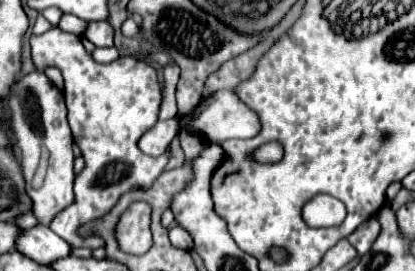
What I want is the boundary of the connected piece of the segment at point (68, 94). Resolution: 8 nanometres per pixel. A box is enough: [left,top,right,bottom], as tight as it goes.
[31,27,165,247]

